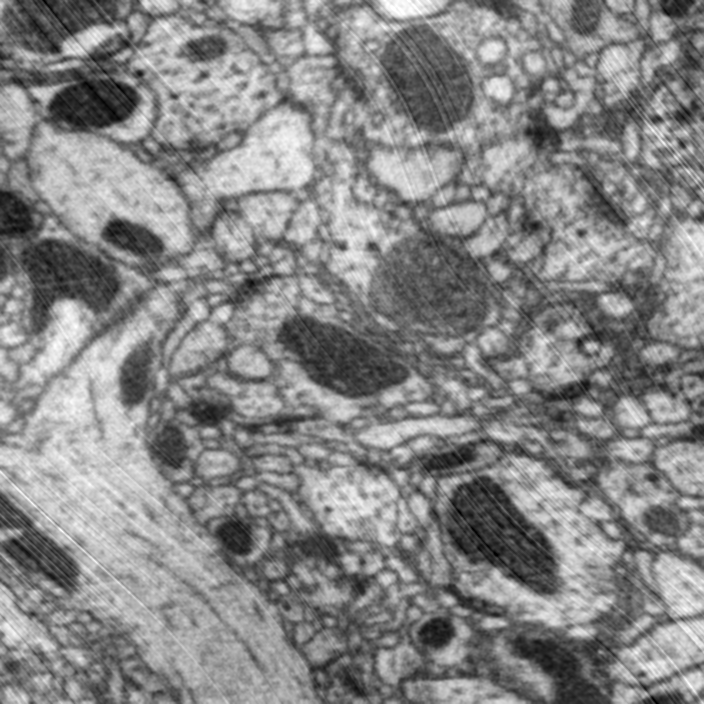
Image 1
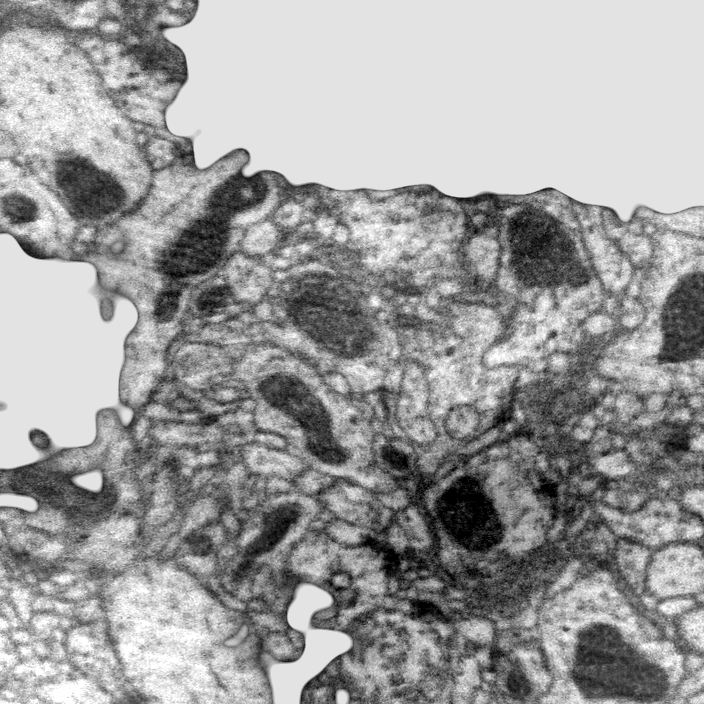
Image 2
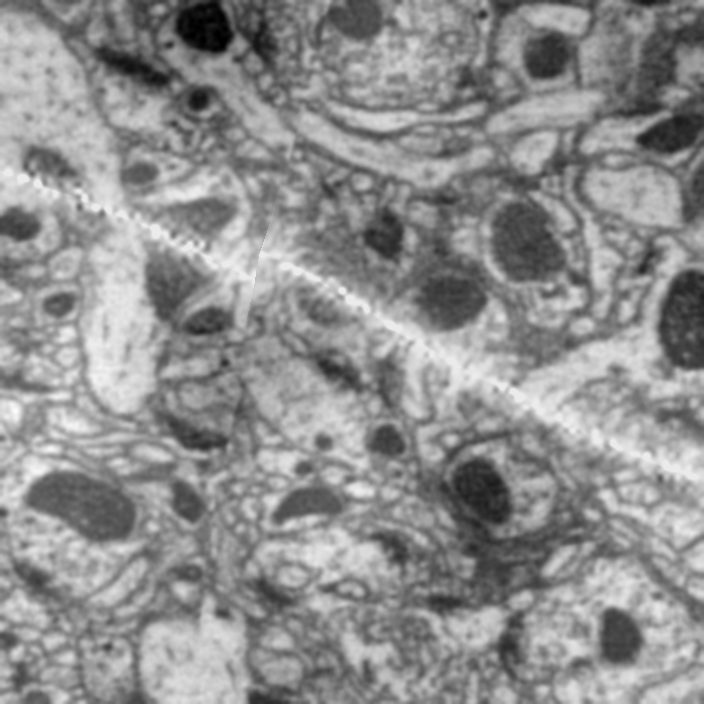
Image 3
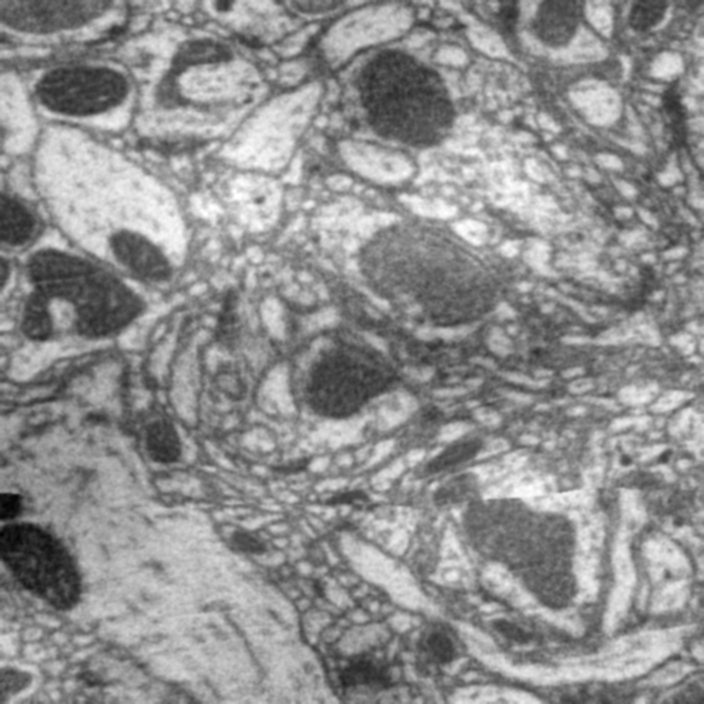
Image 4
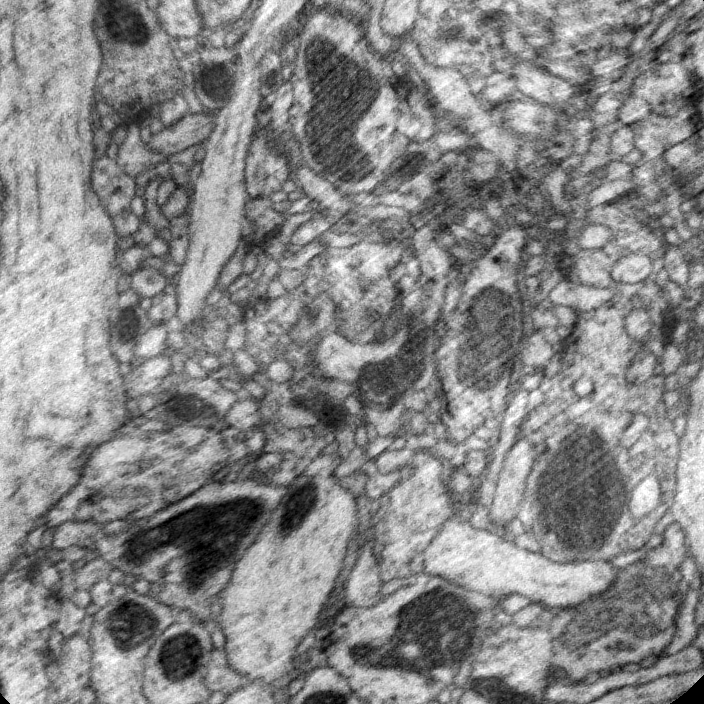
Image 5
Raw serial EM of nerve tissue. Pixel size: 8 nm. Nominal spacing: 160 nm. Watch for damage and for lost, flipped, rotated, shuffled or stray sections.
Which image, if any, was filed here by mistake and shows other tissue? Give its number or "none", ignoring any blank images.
none

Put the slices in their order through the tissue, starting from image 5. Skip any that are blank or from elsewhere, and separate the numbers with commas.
5, 4, 1, 2, 3

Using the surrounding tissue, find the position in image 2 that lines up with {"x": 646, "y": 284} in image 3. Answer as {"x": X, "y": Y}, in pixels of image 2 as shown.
{"x": 647, "y": 281}

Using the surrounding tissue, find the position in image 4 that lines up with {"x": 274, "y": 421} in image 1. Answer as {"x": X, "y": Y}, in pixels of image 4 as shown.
{"x": 266, "y": 456}

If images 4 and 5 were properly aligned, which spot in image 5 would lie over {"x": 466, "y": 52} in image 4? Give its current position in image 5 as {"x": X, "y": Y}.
{"x": 655, "y": 491}

